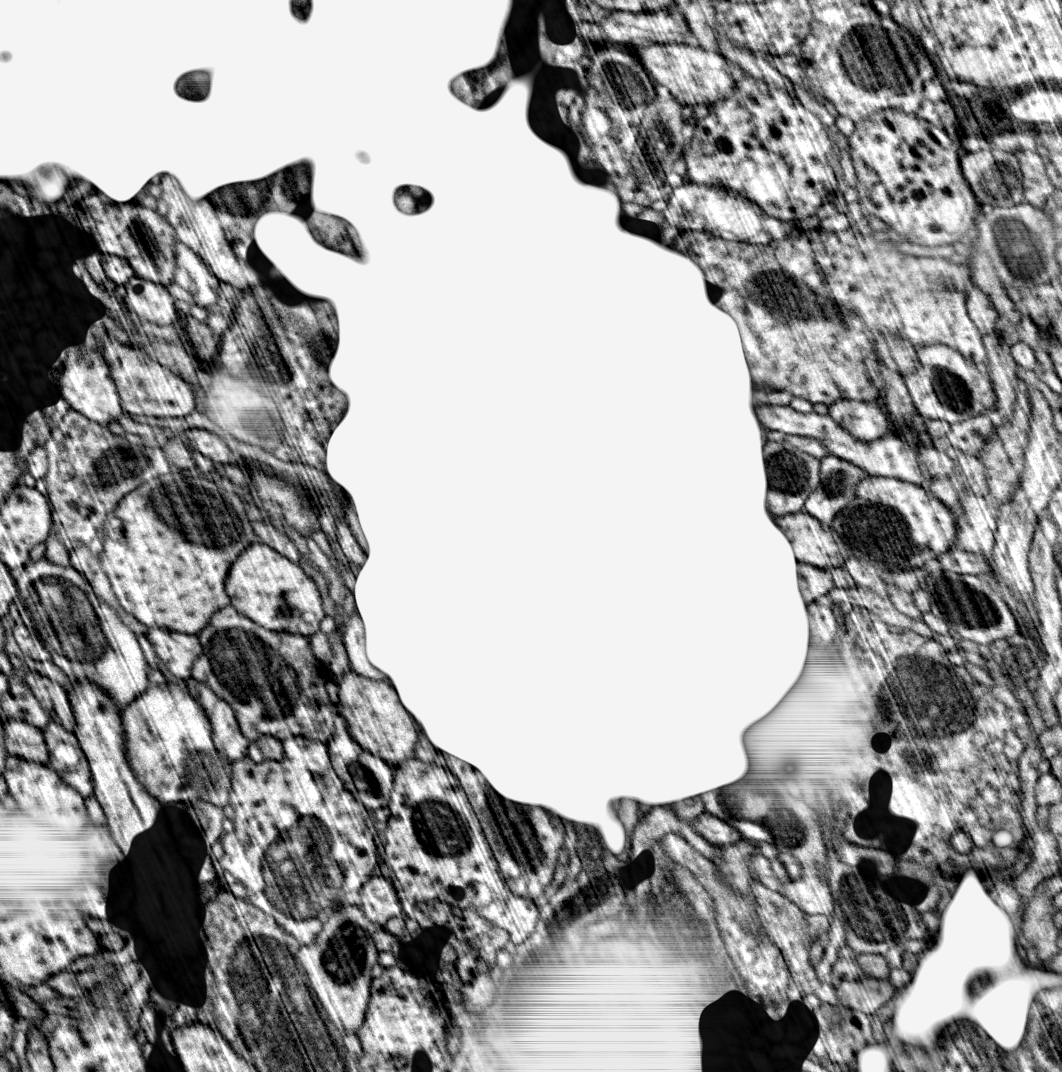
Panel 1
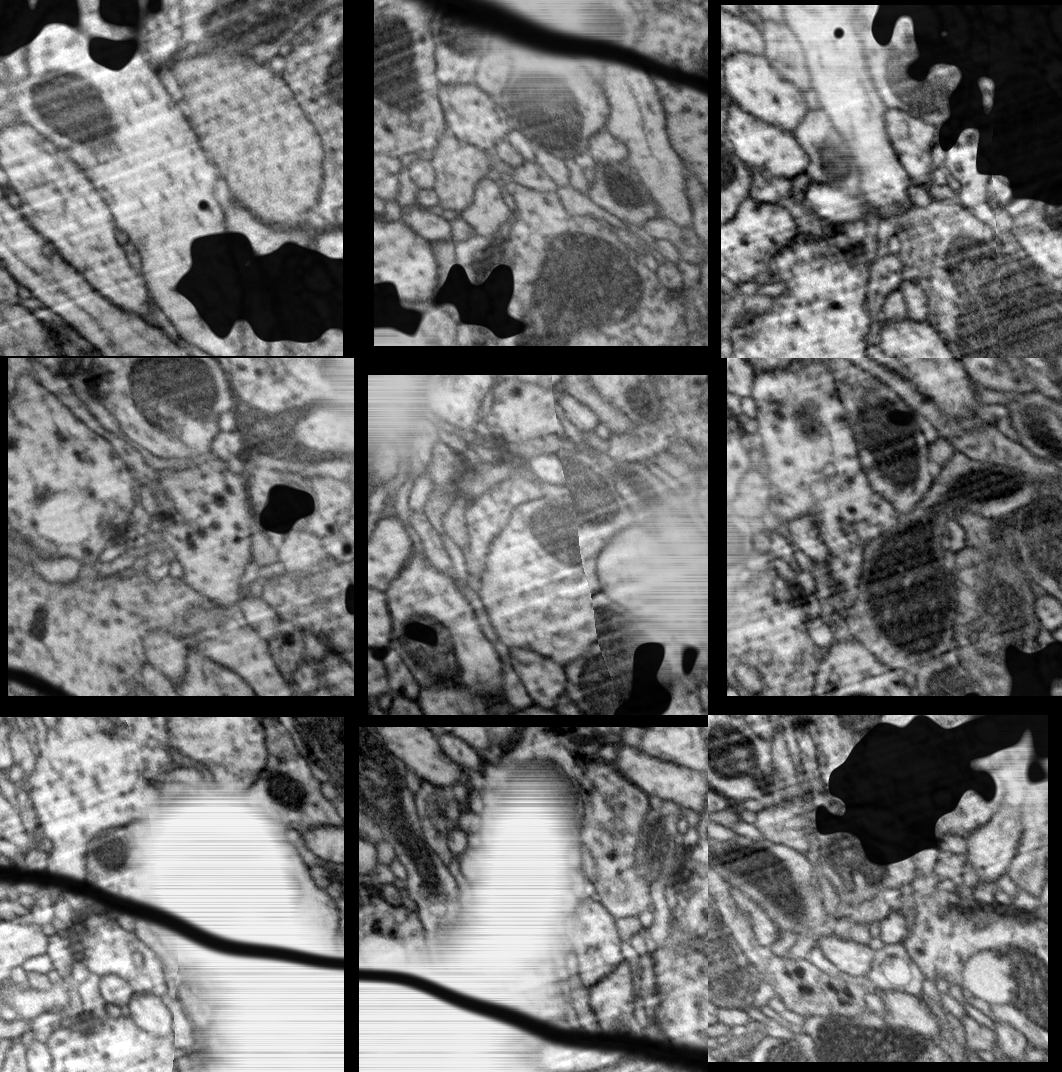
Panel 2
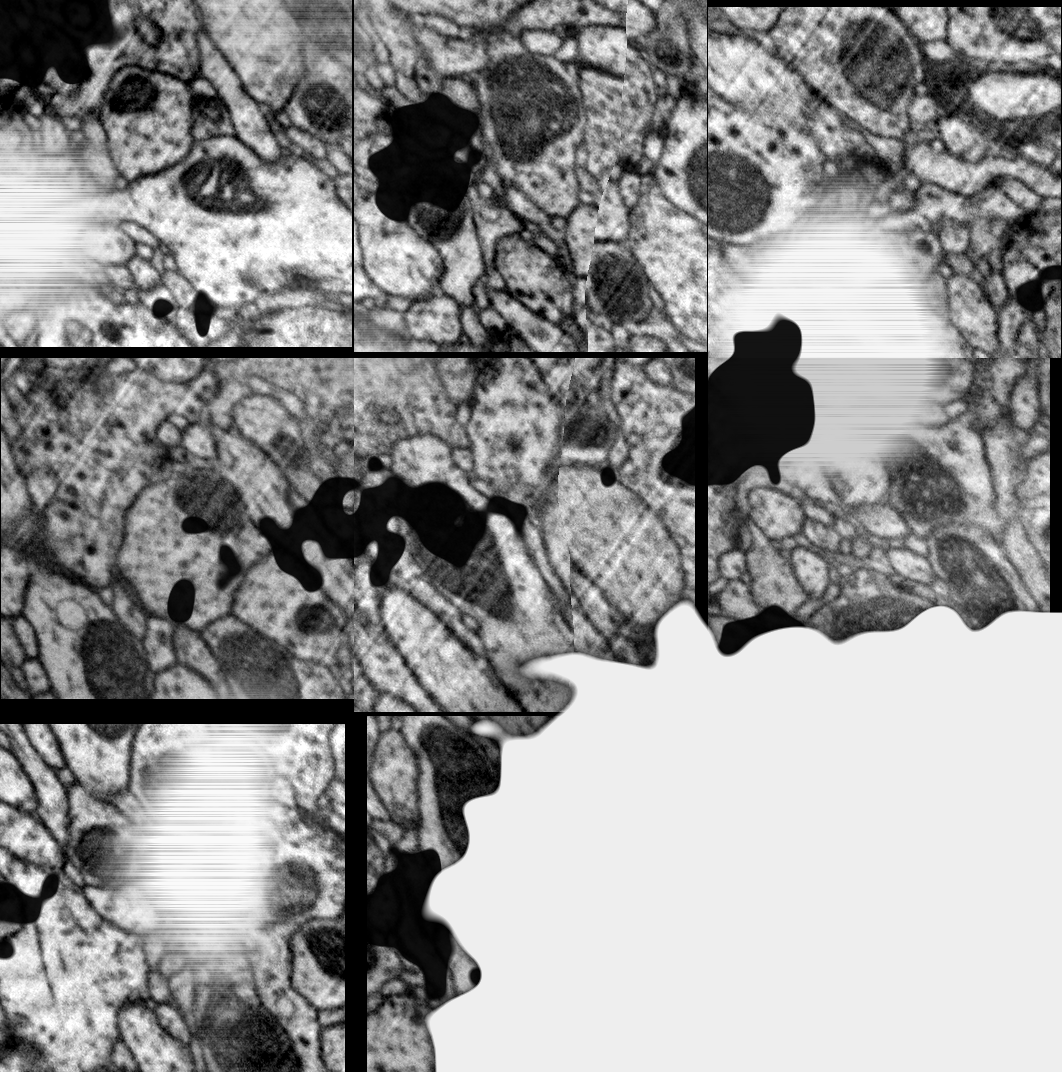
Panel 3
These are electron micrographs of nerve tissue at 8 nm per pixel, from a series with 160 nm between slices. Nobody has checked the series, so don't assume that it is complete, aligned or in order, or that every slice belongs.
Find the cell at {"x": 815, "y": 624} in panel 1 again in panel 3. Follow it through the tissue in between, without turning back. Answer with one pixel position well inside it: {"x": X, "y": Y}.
{"x": 811, "y": 571}

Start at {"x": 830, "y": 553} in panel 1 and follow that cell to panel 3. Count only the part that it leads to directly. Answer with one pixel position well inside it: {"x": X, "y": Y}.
{"x": 779, "y": 517}

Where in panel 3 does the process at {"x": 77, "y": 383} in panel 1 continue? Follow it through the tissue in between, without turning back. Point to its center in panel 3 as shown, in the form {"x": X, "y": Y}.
{"x": 130, "y": 333}

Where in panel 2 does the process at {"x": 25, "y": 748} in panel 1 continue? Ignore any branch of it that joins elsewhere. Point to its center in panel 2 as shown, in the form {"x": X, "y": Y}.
{"x": 736, "y": 36}

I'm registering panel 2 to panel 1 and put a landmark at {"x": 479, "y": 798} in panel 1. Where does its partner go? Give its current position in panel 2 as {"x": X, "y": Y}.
{"x": 851, "y": 392}

